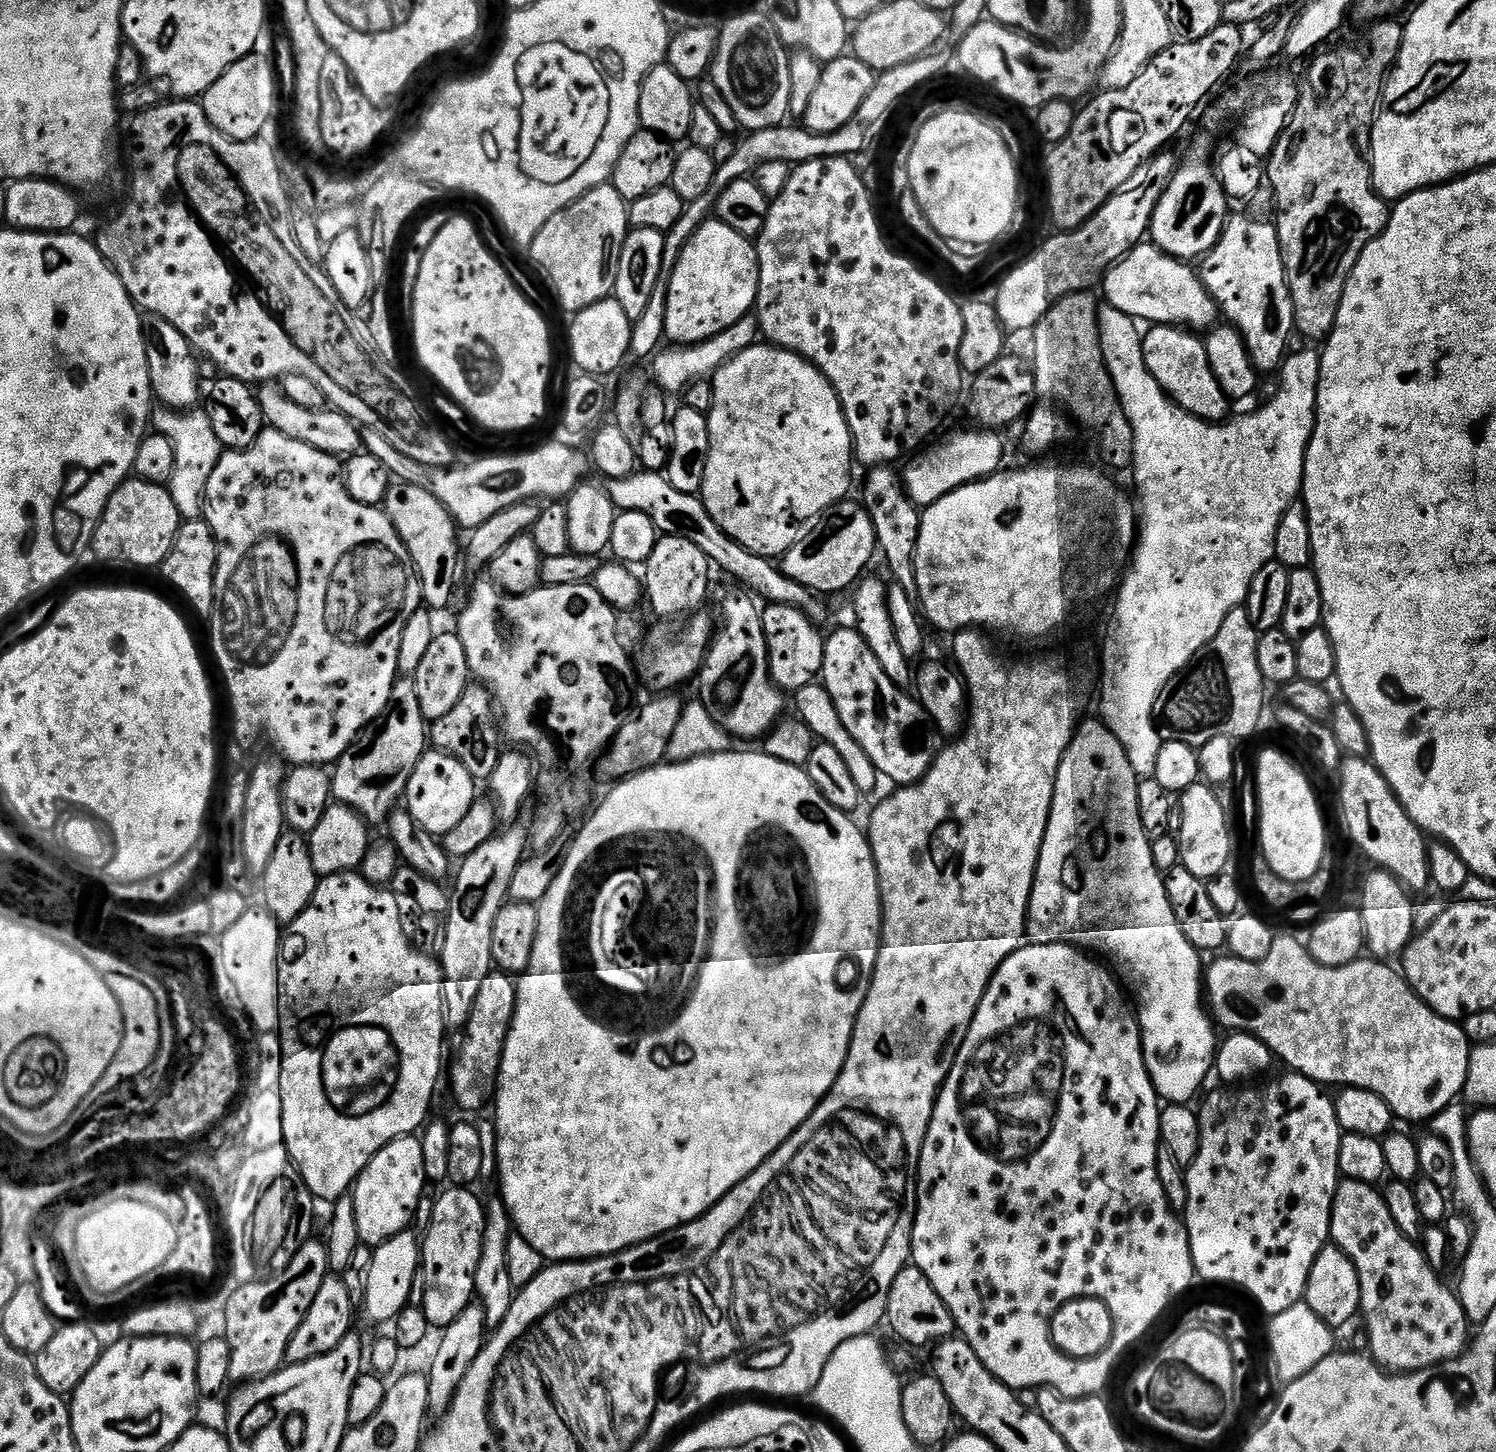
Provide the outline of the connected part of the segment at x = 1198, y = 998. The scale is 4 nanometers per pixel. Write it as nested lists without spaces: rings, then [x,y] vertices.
[[[1085,719],[1077,727],[1076,735],[1073,736],[1070,746],[1058,766],[1054,798],[1052,799],[1052,813],[1048,819],[1046,838],[1042,842],[1042,850],[1034,874],[1034,886],[1030,894],[1026,936],[1034,944],[1070,944],[1073,948],[1087,950],[1089,953],[1099,954],[1101,957],[1109,956],[1116,963],[1115,975],[1119,977],[1123,987],[1129,993],[1132,991],[1136,995],[1134,1008],[1140,1021],[1144,1061],[1152,1084],[1156,1087],[1156,1095],[1160,1097],[1161,1101],[1168,1104],[1191,1105],[1196,1091],[1207,1082],[1208,1072],[1210,1076],[1213,1071],[1218,1047],[1217,1029],[1214,1027],[1214,1021],[1206,1007],[1206,972],[1202,964],[1200,968],[1202,956],[1186,938],[1186,934],[1182,934],[1182,926],[1178,926],[1178,918],[1174,918],[1174,910],[1170,906],[1170,898],[1166,894],[1164,876],[1154,866],[1150,838],[1146,834],[1146,830],[1142,826],[1142,818],[1138,814],[1138,778],[1130,766],[1130,758],[1126,758],[1126,750],[1122,750],[1122,742],[1118,742],[1118,738],[1114,738],[1114,734],[1099,719],[1087,720]]]

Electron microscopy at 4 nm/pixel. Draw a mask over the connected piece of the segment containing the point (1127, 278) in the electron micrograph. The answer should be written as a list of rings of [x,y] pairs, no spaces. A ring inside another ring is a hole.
[[[1151,242],[1135,244],[1109,268],[1102,281],[1103,288],[1107,304],[1122,310],[1122,314],[1130,314],[1138,322],[1149,320],[1147,323],[1152,326],[1175,324],[1177,328],[1204,334],[1217,327],[1222,316],[1220,305],[1200,281],[1197,269],[1191,263],[1176,260]]]

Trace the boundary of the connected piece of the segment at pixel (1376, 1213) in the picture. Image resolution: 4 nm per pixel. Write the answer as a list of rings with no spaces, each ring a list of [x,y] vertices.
[[[1341,1179],[1332,1203],[1330,1240],[1348,1255],[1350,1262],[1354,1262],[1354,1270],[1358,1270],[1359,1315],[1362,1320],[1364,1316],[1364,1328],[1368,1331],[1367,1351],[1381,1368],[1392,1374],[1411,1374],[1445,1364],[1447,1360],[1453,1360],[1464,1353],[1470,1343],[1470,1323],[1462,1302],[1451,1287],[1448,1289],[1440,1281],[1441,1273],[1425,1258],[1423,1247],[1398,1230],[1390,1214],[1390,1206],[1386,1206],[1379,1187],[1357,1180]]]

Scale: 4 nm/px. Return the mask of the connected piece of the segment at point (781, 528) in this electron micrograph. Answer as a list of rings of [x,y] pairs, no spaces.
[[[767,342],[752,344],[734,358],[730,358],[711,377],[711,381],[714,386],[714,406],[706,414],[710,426],[710,458],[706,458],[706,474],[698,495],[703,500],[710,518],[714,518],[714,522],[722,526],[725,534],[737,540],[743,548],[759,556],[783,557],[784,553],[790,550],[790,546],[797,544],[809,525],[819,521],[828,509],[849,495],[848,487],[852,484],[852,464],[854,465],[854,445],[838,394],[832,383],[809,360],[802,359],[797,352],[788,352]]]

